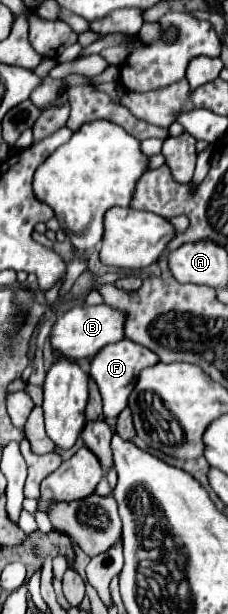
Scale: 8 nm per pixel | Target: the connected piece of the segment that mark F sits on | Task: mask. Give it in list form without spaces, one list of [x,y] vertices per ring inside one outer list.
[[[124,338],[118,344],[112,346],[104,346],[104,350],[100,350],[90,364],[90,376],[96,380],[102,400],[104,400],[104,418],[116,418],[128,404],[130,392],[134,390],[134,384],[140,376],[140,372],[144,368],[150,368],[154,364],[158,364],[160,358],[158,354],[154,354],[152,350],[148,350],[146,346],[140,346],[128,338]]]

